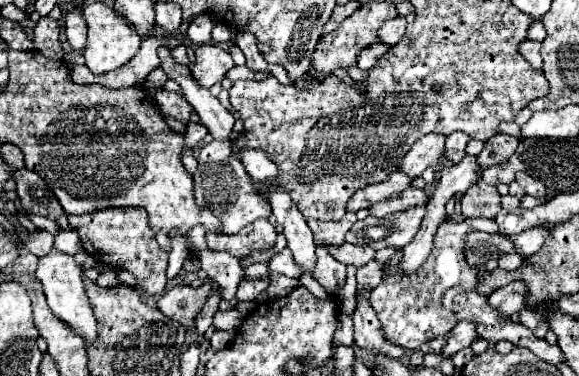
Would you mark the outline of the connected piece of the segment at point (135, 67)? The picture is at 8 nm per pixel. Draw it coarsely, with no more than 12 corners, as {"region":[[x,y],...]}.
{"region":[[146,38],[126,66],[100,74],[106,88],[142,86],[160,66],[158,48],[178,38]]}

